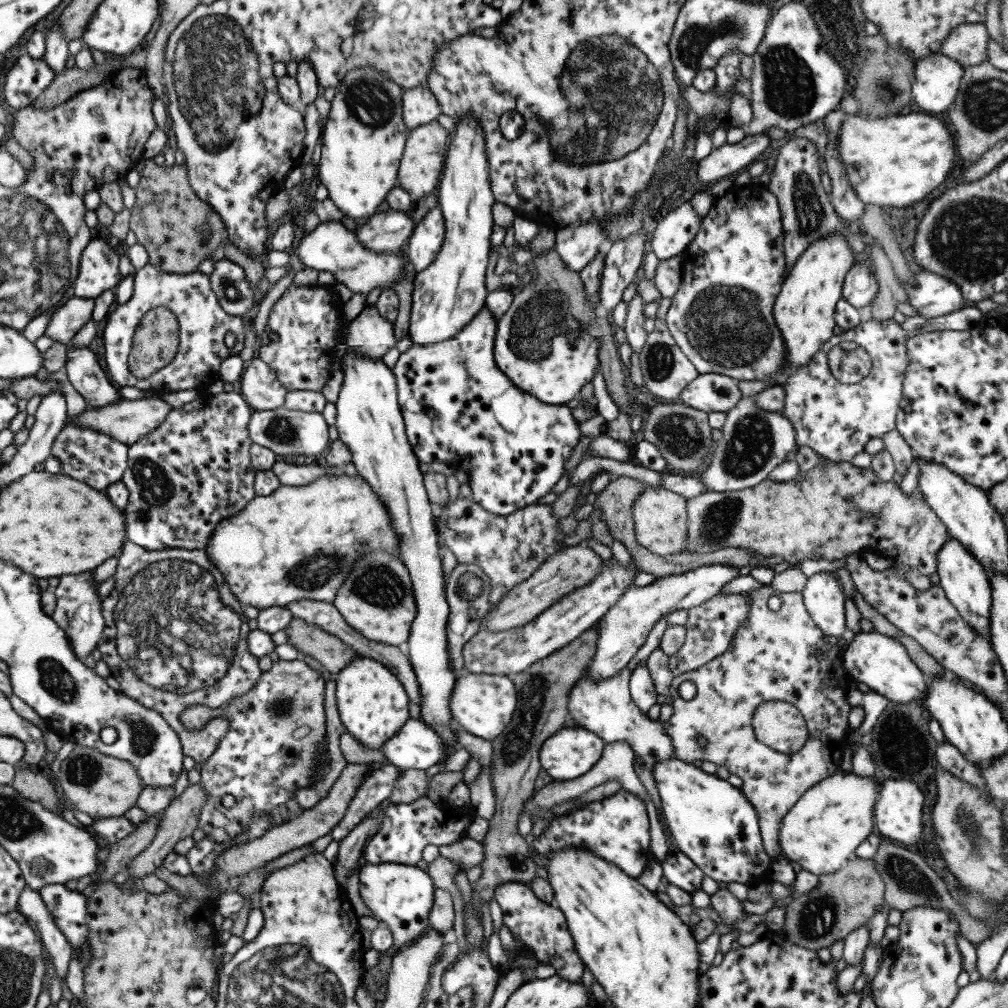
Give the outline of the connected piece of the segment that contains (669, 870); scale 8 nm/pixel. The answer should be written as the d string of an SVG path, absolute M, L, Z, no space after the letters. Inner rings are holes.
M682 851L672 852L668 858L663 860L661 866L663 876L666 876L669 883L682 887L690 894L696 889L702 888L704 872Z

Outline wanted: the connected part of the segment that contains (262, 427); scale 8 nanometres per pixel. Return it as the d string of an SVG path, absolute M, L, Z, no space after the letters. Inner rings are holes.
M280 406L265 411L253 411L248 432L254 444L269 448L277 456L303 455L312 460L322 455L326 446L331 444L328 427L322 413L288 410Z

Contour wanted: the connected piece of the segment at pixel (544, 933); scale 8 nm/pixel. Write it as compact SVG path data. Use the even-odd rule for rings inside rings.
M505 882L496 887L495 899L503 912L503 923L514 939L520 938L528 953L535 954L538 963L553 966L556 975L572 983L581 983L585 965L576 953L567 920L554 904L546 904L534 896L529 884Z

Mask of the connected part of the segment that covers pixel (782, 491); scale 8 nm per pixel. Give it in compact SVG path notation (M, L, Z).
M828 461L826 465L821 465L815 470L812 470L806 477L806 483L799 483L798 480L790 482L773 482L767 479L765 482L760 482L753 488L746 488L745 490L738 490L734 492L706 492L699 496L686 499L687 507L687 538L686 545L684 545L684 553L692 552L696 554L710 554L710 552L716 552L721 548L743 548L750 551L757 552L759 555L764 556L783 556L785 561L792 562L792 566L782 571L780 575L776 575L773 578L771 588L774 588L778 592L802 592L805 588L807 581L806 575L800 570L800 567L796 563L806 559L812 558L812 554L820 559L836 560L843 559L850 554L850 552L868 552L871 549L876 548L878 554L882 554L884 557L892 557L894 562L906 562L911 568L920 570L922 574L931 575L933 572L938 572L938 551L942 548L942 545L946 543L946 539L950 538L947 532L946 526L940 521L940 518L936 516L936 512L928 506L924 501L923 495L919 488L917 488L912 496L908 497L902 492L899 484L894 482L883 482L879 480L878 476L871 470L871 468L860 469L853 466L848 462L836 462Z

